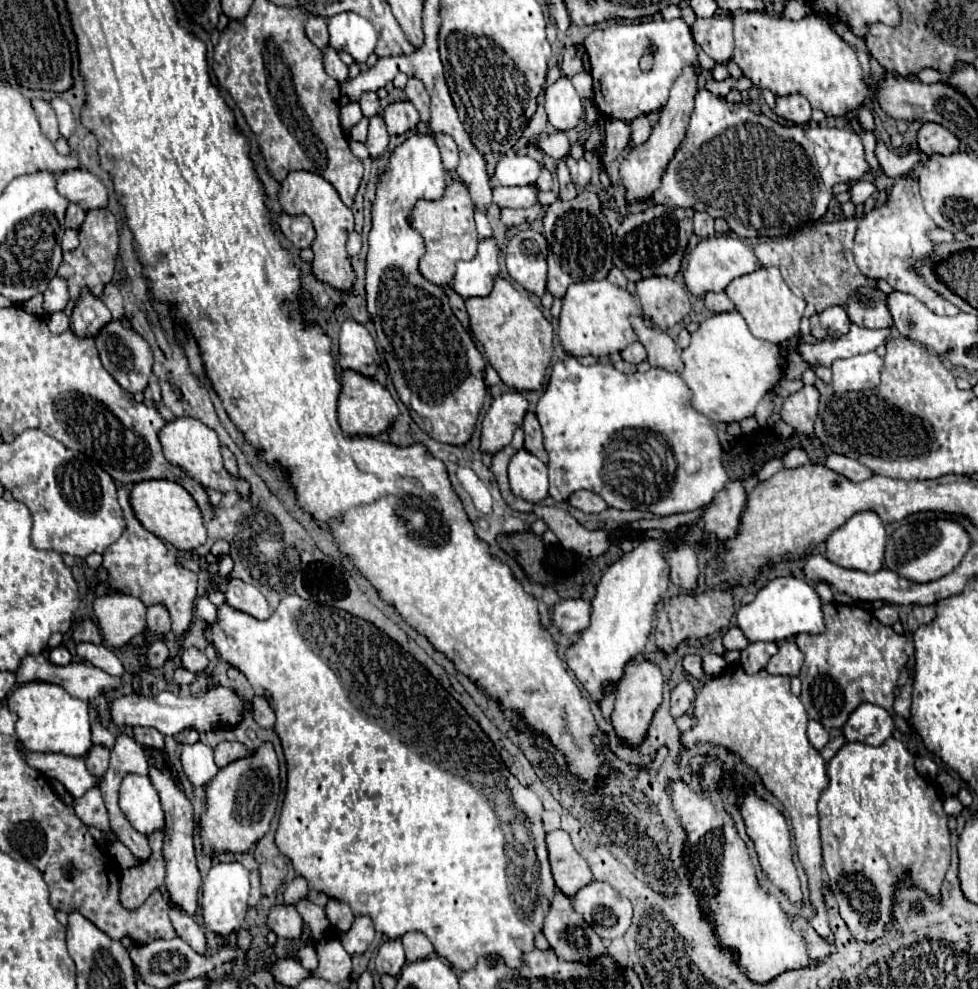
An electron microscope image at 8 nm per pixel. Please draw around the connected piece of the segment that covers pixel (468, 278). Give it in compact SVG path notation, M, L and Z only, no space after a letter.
M494 238L480 240L478 254L470 262L456 264L456 276L452 288L458 296L474 298L488 296L492 292L494 278L498 274L498 248Z

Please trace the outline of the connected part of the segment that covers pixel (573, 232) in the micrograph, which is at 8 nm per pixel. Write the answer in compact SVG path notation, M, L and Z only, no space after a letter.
M586 186L570 202L556 200L544 214L544 236L548 240L548 290L562 298L570 284L604 280L612 268L612 230L600 208L598 194Z

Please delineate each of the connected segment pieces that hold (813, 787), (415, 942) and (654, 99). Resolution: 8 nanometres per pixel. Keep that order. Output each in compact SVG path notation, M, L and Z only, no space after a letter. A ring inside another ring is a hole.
M734 664L724 672L726 674L712 678L696 696L696 724L688 732L682 732L680 742L686 750L704 742L728 748L732 754L738 754L742 762L758 774L764 788L782 802L792 820L798 860L808 876L810 906L814 908L814 916L808 918L808 924L818 932L820 938L824 938L824 942L834 944L822 892L822 842L818 814L818 798L828 786L828 776L826 762L806 738L806 710L800 698L790 692L788 676L772 676L766 670L748 676L740 666Z
M408 932L402 936L402 944L406 950L406 960L416 962L434 954L432 942L422 932Z
M650 20L650 22L630 22L630 24L612 24L608 28L596 28L584 38L584 48L590 58L590 74L594 86L594 106L604 112L606 118L638 118L642 114L662 110L662 98L668 98L672 82L682 72L686 64L698 64L696 46L692 40L690 28L680 20ZM654 42L658 48L658 58L650 72L642 72L638 62L644 48ZM682 52L682 62L680 62ZM600 90L600 92L598 92Z

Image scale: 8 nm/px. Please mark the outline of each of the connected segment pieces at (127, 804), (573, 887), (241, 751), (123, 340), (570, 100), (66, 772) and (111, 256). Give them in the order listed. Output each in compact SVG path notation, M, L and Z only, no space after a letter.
M126 774L126 776L122 778L122 784L120 784L118 804L120 804L120 810L124 812L124 816L128 818L128 822L132 824L132 828L138 830L140 834L150 836L150 834L156 832L156 830L160 830L160 832L164 830L164 810L162 810L160 798L158 798L154 786L150 784L150 778L148 778L148 776Z
M564 830L550 832L546 836L546 844L550 852L554 882L566 896L576 896L578 890L594 882L586 860L574 850L570 836Z
M222 742L222 744L218 744L214 748L214 756L216 756L216 766L218 768L224 768L224 766L228 766L234 760L246 758L248 756L248 750L240 742Z
M112 320L96 336L96 346L98 346L104 368L114 376L114 380L124 390L128 390L130 394L144 392L144 388L148 386L148 380L150 380L150 374L152 374L152 352L144 338L140 338L132 328L126 328L124 322Z
M562 76L544 92L544 110L554 130L572 130L582 120L582 100L572 82Z
M24 750L24 756L32 768L40 770L48 778L58 780L70 794L84 794L90 788L102 784L102 776L94 776L88 772L82 758L70 758L64 754L40 754Z
M88 210L86 220L78 230L80 244L72 252L64 252L64 260L58 268L58 276L68 282L68 294L72 302L80 300L82 290L86 288L92 296L100 296L104 292L104 286L112 280L118 248L120 248L120 232L116 218L110 210Z

